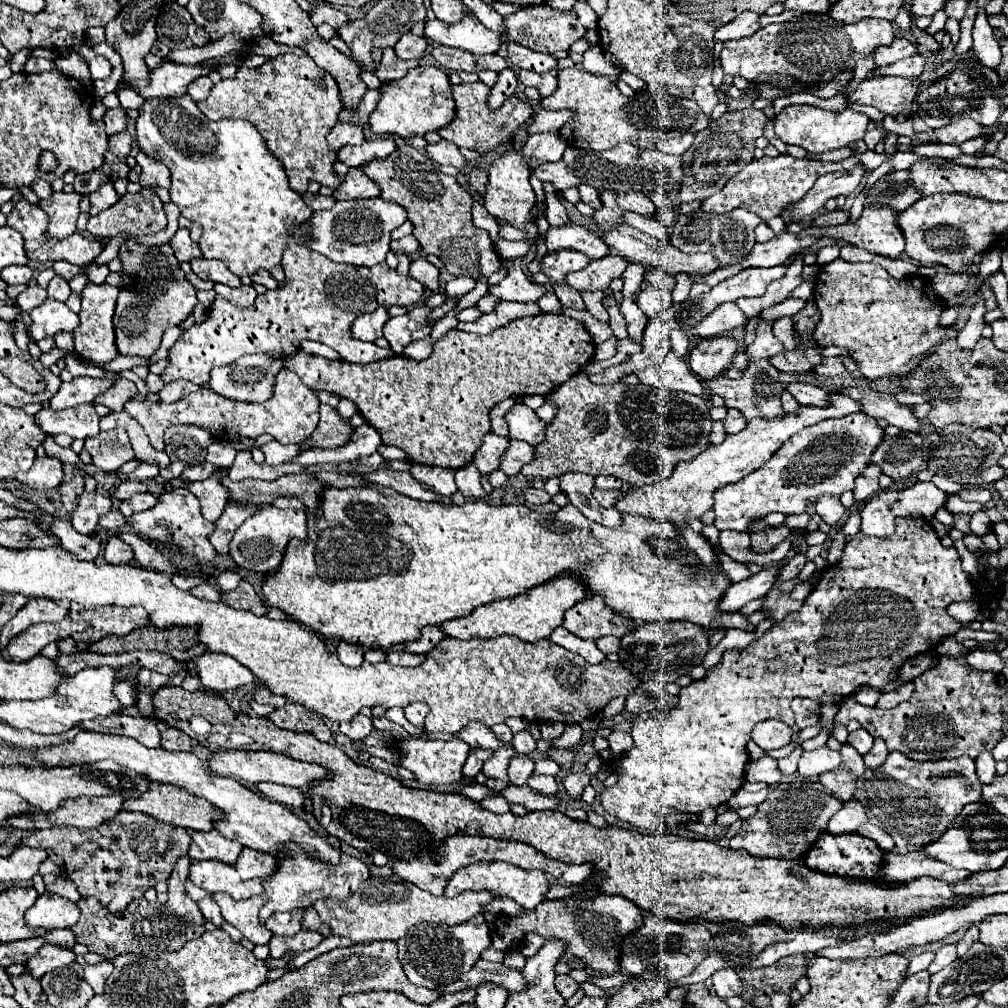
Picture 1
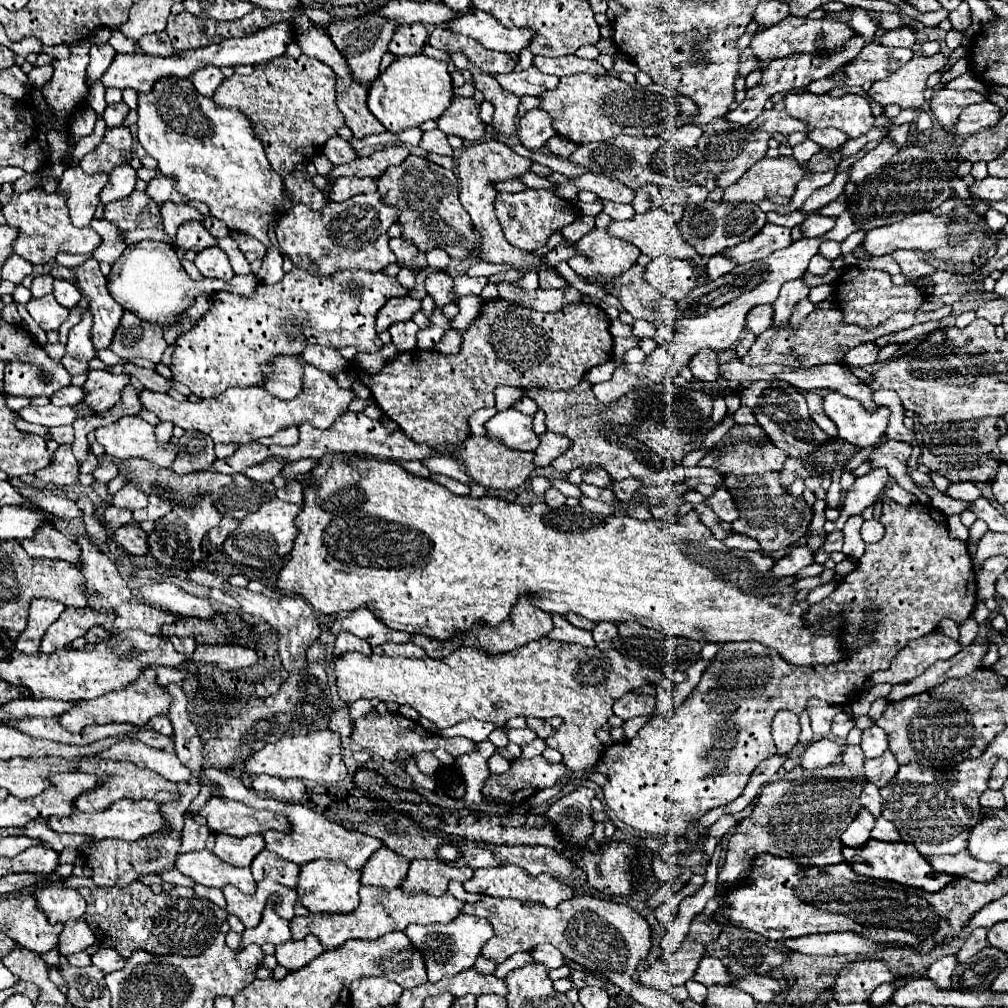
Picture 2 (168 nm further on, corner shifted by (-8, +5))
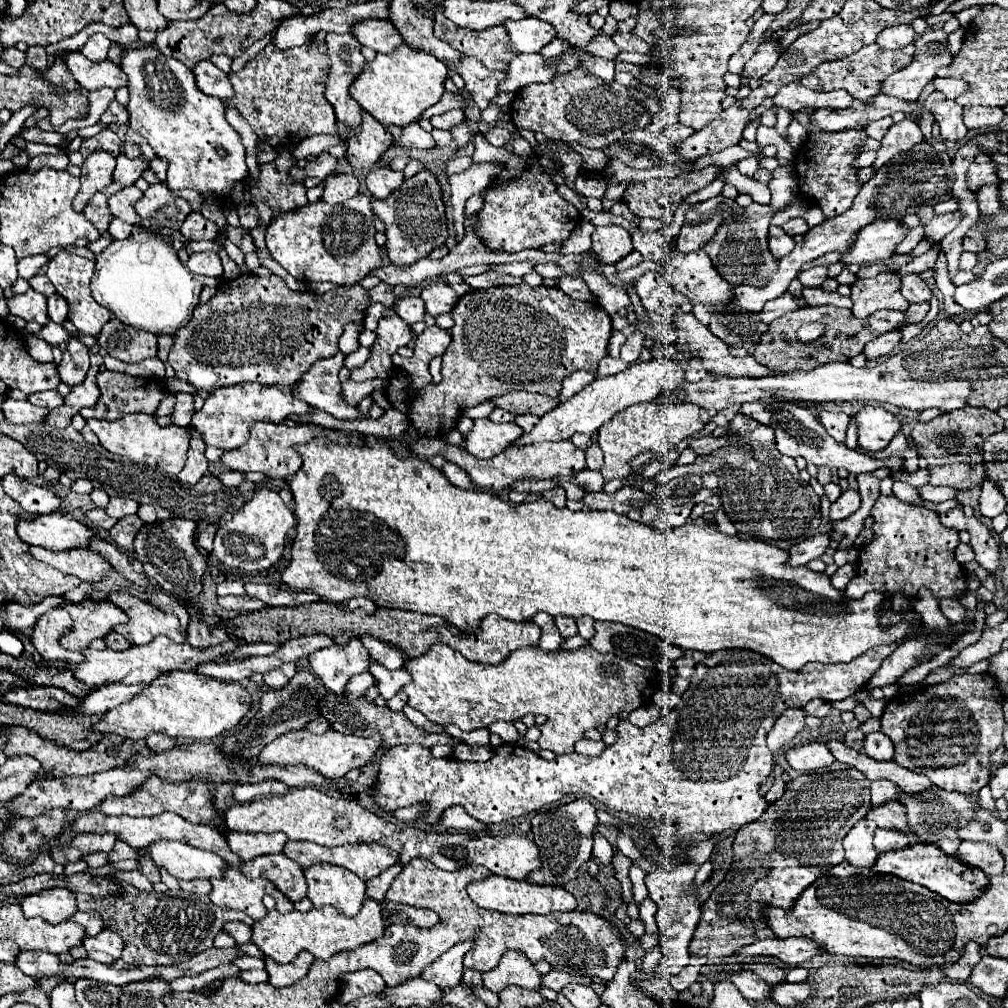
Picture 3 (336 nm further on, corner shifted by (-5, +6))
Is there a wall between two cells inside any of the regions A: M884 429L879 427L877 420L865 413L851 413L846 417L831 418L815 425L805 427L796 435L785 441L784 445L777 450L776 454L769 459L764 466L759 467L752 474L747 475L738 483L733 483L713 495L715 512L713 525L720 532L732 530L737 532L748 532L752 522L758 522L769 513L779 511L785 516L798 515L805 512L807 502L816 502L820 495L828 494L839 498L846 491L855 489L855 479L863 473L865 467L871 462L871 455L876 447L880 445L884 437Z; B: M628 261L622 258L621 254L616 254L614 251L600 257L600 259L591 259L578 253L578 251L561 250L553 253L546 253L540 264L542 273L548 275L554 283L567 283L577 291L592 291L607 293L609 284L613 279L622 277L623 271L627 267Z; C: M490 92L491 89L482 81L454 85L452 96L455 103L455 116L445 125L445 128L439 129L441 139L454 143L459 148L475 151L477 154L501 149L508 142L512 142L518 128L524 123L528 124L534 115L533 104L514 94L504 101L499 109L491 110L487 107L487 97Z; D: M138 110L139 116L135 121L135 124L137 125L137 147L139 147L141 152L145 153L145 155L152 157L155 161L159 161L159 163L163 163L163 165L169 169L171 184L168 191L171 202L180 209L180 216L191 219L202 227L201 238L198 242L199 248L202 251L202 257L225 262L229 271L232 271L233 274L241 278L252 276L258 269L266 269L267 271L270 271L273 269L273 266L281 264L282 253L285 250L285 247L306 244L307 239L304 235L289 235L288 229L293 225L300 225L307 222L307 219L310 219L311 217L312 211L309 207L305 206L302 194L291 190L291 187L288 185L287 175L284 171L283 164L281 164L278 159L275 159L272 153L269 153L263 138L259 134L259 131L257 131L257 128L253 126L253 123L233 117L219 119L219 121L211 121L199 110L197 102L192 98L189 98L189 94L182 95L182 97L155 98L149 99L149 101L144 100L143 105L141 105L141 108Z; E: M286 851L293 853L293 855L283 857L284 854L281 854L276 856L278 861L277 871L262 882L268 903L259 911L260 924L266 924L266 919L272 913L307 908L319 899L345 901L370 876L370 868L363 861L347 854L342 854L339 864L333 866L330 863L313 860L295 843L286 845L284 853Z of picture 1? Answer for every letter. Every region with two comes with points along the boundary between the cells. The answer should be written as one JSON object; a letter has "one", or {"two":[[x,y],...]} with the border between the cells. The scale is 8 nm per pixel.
{"A":"one","B":{"two":[[589,260],[582,268],[569,273],[564,278],[566,282]]},"C":"one","D":"one","E":"one"}

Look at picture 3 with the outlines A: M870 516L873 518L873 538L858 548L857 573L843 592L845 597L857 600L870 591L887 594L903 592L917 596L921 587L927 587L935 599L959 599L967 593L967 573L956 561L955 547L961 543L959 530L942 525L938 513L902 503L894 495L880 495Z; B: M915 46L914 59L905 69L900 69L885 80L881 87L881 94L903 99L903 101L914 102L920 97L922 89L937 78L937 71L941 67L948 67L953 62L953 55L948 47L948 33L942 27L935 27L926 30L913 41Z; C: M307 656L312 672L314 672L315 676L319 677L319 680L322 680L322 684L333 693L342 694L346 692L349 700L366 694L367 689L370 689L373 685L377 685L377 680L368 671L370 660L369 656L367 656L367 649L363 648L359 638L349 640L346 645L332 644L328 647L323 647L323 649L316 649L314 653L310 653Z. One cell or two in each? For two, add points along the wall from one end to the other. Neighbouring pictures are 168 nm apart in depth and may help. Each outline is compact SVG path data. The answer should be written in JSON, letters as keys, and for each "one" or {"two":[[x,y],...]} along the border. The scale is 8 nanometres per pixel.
{"A":"one","B":"one","C":{"two":[[367,670],[354,674],[347,681],[345,691]]}}

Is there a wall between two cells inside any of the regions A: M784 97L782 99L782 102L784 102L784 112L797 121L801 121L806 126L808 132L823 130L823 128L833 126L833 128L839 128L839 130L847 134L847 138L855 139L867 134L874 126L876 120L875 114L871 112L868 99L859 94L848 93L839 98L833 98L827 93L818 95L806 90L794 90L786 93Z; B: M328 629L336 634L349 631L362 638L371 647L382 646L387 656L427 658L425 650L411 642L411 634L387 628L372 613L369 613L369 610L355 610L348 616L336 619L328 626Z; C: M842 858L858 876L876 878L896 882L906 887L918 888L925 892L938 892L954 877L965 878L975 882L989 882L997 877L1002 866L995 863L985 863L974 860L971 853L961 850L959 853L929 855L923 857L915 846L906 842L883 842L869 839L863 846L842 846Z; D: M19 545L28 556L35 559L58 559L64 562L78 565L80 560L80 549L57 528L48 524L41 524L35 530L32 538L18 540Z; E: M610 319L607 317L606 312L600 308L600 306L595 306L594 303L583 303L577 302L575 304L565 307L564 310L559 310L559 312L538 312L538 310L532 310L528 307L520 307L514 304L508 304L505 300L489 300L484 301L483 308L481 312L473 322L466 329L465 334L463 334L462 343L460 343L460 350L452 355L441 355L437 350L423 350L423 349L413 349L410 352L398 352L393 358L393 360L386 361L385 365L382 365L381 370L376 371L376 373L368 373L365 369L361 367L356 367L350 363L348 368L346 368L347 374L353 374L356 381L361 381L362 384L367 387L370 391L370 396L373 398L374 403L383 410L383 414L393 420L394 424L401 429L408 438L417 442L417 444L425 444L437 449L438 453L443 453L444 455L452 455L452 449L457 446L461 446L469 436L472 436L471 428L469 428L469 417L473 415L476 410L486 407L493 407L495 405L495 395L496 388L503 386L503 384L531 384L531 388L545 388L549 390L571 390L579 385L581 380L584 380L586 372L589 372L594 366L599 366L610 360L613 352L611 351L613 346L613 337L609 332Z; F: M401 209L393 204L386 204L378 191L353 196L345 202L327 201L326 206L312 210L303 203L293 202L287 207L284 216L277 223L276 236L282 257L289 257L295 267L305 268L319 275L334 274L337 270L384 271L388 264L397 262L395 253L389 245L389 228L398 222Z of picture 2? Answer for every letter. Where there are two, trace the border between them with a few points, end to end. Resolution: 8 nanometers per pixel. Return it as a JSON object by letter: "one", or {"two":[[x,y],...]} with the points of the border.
{"A":"one","B":{"two":[[410,642],[386,642],[381,645]]},"C":{"two":[[926,857],[925,861],[931,868],[953,877]]},"D":"one","E":"one","F":"one"}

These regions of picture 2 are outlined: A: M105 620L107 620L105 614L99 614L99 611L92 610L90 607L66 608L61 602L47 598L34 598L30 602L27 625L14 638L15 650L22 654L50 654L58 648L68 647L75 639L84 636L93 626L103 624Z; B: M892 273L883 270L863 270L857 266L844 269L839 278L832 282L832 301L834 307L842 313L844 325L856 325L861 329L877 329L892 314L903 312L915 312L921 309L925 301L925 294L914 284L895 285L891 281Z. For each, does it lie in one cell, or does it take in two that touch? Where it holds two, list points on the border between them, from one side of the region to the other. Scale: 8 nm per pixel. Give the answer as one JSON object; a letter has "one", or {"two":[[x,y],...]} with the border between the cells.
{"A":{"two":[[66,608],[44,632],[39,643],[40,652]]},"B":"one"}

